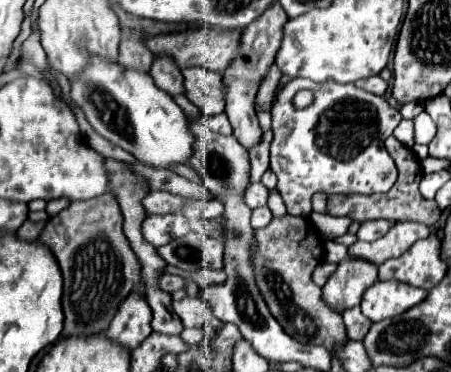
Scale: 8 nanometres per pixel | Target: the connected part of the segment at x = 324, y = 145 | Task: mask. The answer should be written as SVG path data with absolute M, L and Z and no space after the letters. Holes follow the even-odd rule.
M299 77L283 87L273 105L275 137L271 141L271 169L277 175L277 189L289 215L309 219L315 193L373 195L387 193L395 185L397 169L383 141L403 117L385 97L363 91L353 83L341 85L325 81L319 85ZM299 89L311 89L315 93L315 103L297 111L293 107L293 97Z

